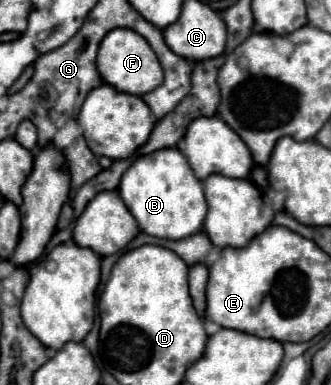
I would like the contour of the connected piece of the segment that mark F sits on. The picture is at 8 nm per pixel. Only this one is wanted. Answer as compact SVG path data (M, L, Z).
M115 28L103 38L97 52L97 70L103 82L113 86L117 92L133 96L143 96L163 84L163 70L155 52L151 50L151 46L143 36L139 36L129 28Z

